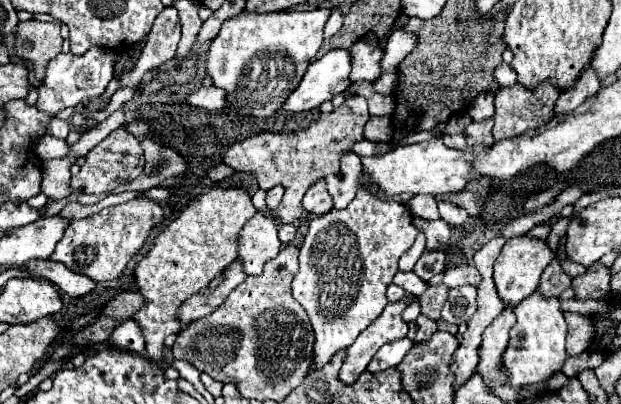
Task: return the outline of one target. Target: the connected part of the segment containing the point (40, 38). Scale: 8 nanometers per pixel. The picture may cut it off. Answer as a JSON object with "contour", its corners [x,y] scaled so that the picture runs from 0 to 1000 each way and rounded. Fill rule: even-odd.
{"contour":[[[35,52],[29,57],[26,82],[26,131],[29,141],[52,156],[55,183],[69,198],[74,161],[100,126],[100,92],[93,57],[64,57],[64,52]]]}

